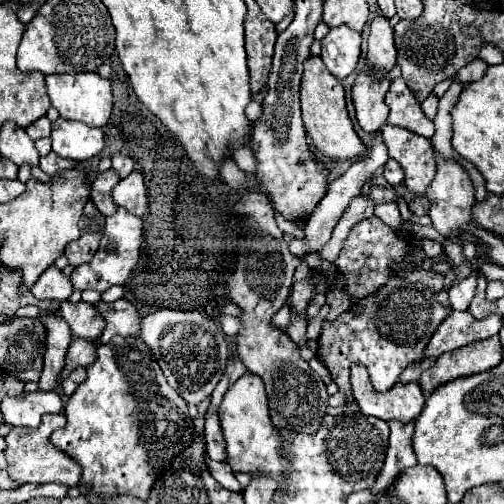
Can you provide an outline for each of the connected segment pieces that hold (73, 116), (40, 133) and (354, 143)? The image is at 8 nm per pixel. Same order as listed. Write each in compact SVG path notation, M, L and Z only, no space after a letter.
M81 72L81 74L53 74L45 76L47 94L51 104L57 108L59 116L65 120L79 120L89 126L105 126L111 110L113 110L113 94L111 82L101 78L97 72Z
M43 116L43 118L41 118L41 120L37 120L35 124L27 126L27 128L25 128L25 132L27 132L33 140L43 138L43 136L49 136L49 132L51 132L51 122L49 122L49 118L47 118L47 116Z
M309 56L307 62L303 62L303 68L305 70L301 78L301 112L303 112L305 130L315 142L317 150L321 150L325 156L331 156L331 158L363 156L367 148L355 134L353 124L349 120L341 82L327 70L327 66L323 66L323 60L319 56Z

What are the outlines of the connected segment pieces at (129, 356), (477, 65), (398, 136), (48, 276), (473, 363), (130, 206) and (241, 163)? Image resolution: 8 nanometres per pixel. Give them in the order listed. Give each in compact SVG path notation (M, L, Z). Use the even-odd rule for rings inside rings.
M115 336L107 344L97 346L97 360L89 364L85 382L67 400L65 416L67 426L53 432L51 442L67 452L83 468L83 482L93 484L93 492L99 496L129 494L147 498L157 474L191 444L193 418L187 412L185 400L167 384L159 364L147 344L141 338Z
M477 58L477 60L469 62L463 70L459 70L459 74L453 80L459 80L459 82L475 82L475 80L483 78L485 70L487 70L487 62L483 62L481 58Z
M383 126L381 128L389 156L405 170L405 186L415 196L425 196L425 188L435 176L435 154L427 138L415 132Z
M49 266L35 282L35 286L31 288L33 296L39 300L55 300L55 302L63 302L69 300L73 286L69 282L69 278L55 266Z
M491 336L487 340L473 342L455 352L445 352L437 358L431 370L425 370L419 384L425 394L431 394L441 384L447 384L457 378L481 374L485 370L495 368L503 360L499 336Z
M136 170L118 182L112 190L112 198L116 206L126 208L135 216L147 214L147 188L142 174Z
M243 146L236 149L233 153L233 159L242 171L255 174L257 161L250 147Z

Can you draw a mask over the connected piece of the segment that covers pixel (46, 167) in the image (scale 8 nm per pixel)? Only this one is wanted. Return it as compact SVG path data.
M51 152L51 154L47 154L47 156L43 156L43 158L39 160L39 168L41 168L45 174L49 174L49 176L57 174L57 172L63 170L63 168L73 168L73 166L75 166L73 160L65 160L65 158L57 156L55 152Z

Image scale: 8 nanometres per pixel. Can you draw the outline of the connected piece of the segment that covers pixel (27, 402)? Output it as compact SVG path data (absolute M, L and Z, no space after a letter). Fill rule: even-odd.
M55 390L43 392L23 392L15 398L3 398L1 402L1 414L7 424L11 426L25 426L25 428L37 428L43 414L49 412L61 412L63 400Z

